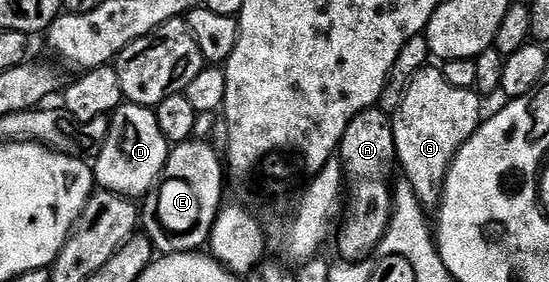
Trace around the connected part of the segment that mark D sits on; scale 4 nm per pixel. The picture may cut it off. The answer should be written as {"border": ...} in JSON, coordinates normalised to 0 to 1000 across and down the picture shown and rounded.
{"border":[[[230,365],[215,383],[206,408],[199,411],[200,454],[197,486],[186,504],[186,525],[179,532],[169,567],[171,645],[184,674],[202,677],[213,691],[228,691],[231,706],[257,709],[257,691],[266,691],[282,674],[284,652],[295,631],[295,603],[310,553],[313,514],[291,472],[291,429],[284,429],[279,390],[257,379],[246,365]]]}

